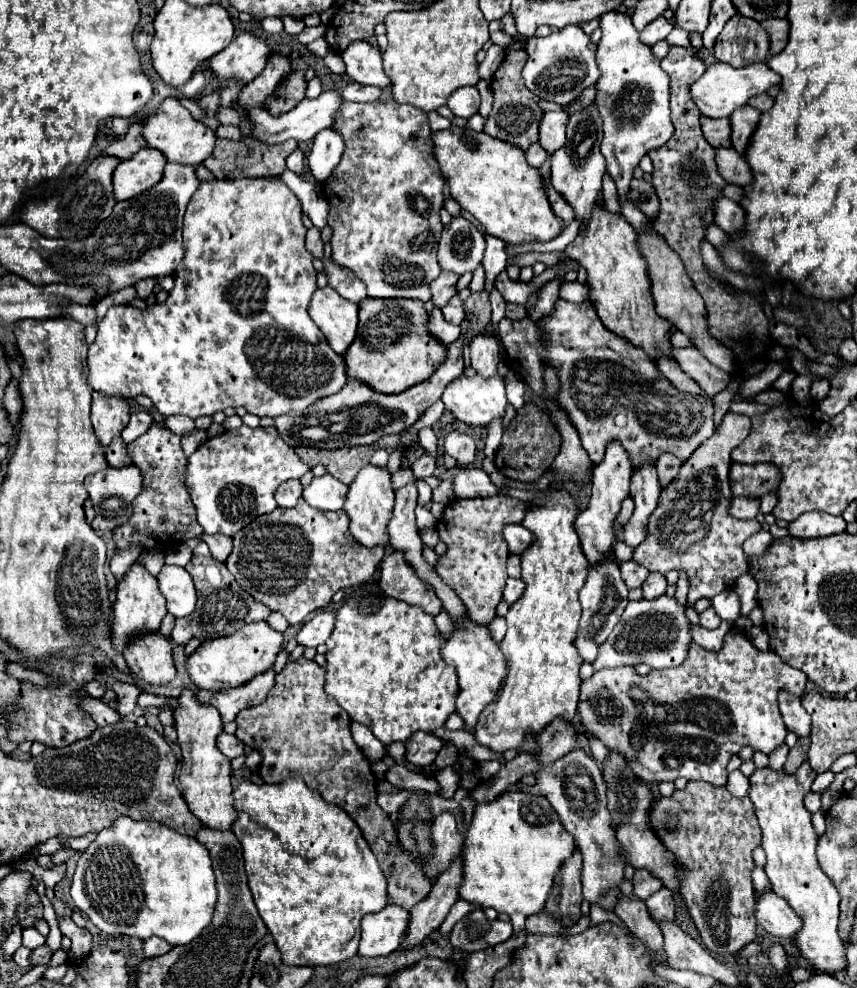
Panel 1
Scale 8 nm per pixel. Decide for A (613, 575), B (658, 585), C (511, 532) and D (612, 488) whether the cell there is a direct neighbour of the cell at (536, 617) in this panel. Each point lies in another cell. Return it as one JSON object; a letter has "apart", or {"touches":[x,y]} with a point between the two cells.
{"A":{"touches":[580,617]},"B":"apart","C":{"touches":[529,531]},"D":{"touches":[579,539]}}

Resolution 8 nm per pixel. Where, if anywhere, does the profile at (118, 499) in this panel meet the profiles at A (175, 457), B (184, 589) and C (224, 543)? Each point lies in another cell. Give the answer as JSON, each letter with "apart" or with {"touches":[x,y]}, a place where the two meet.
{"A":{"touches":[135,498]},"B":"apart","C":"apart"}

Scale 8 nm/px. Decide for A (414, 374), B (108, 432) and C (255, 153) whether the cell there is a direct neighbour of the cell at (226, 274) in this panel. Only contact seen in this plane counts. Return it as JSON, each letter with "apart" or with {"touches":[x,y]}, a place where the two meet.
{"A":{"touches":[345,367]},"B":{"touches":[112,395]},"C":{"touches":[246,176]}}

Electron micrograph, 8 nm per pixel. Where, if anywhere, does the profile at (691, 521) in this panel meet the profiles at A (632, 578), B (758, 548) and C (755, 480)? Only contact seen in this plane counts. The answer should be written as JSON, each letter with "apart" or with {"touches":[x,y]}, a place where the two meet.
{"A":{"touches":[641,565]},"B":{"touches":[745,540]},"C":{"touches":[729,480]}}

